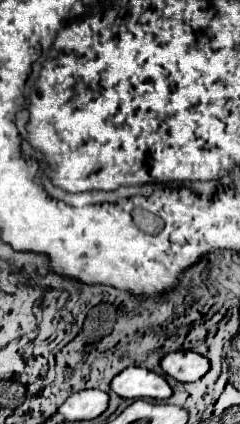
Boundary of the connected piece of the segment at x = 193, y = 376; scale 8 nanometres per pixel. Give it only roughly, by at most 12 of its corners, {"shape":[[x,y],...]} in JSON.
{"shape":[[168,352],[160,364],[178,382],[200,380],[210,362],[196,352]]}

